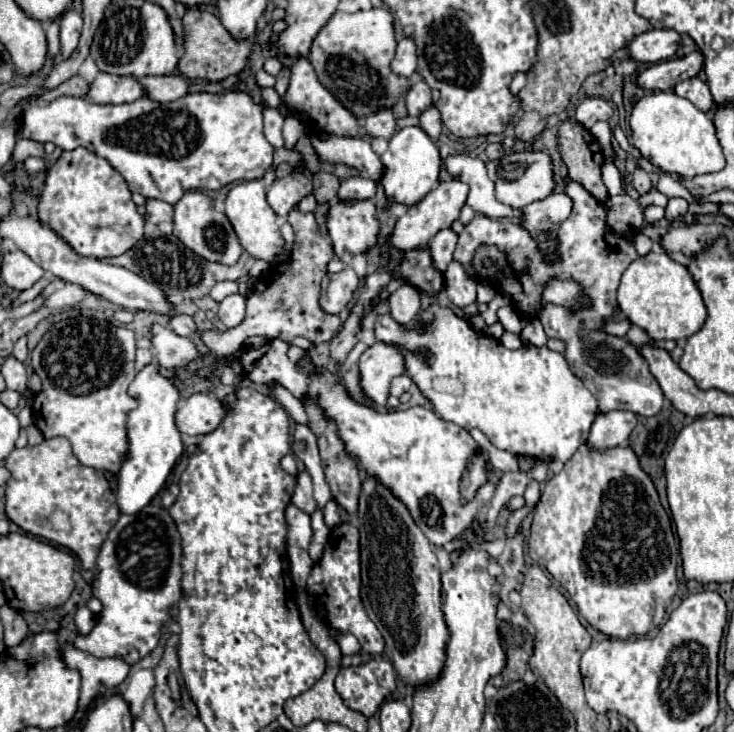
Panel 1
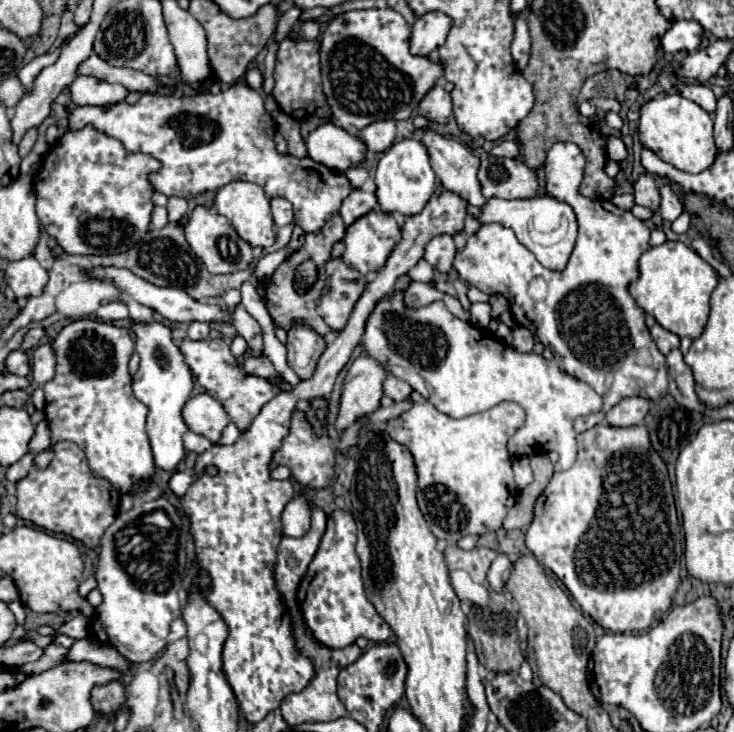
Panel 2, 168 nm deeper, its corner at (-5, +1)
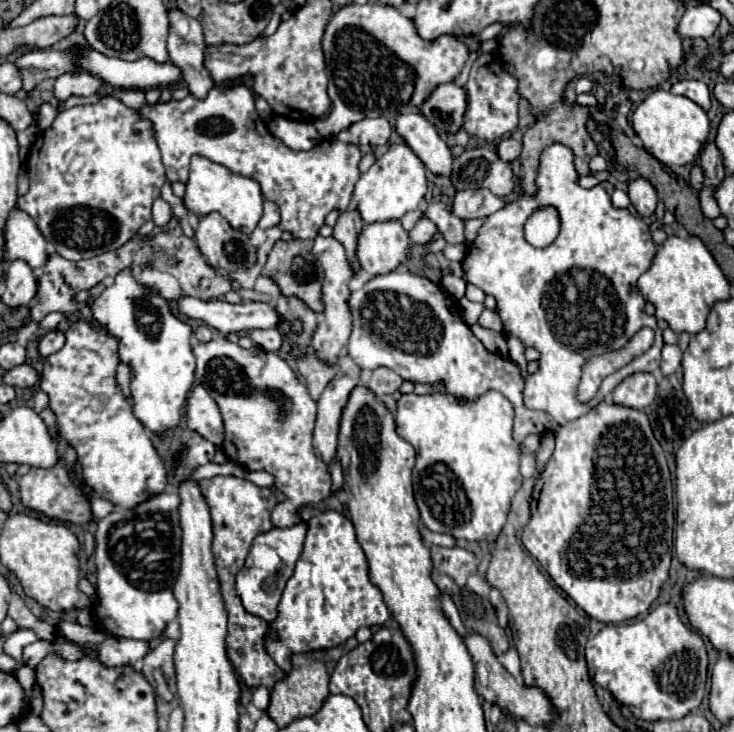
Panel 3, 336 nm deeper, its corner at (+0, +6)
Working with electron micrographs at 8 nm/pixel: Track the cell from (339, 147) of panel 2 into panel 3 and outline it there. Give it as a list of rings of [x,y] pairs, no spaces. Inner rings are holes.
[[[275,115],[269,121],[269,129],[281,143],[285,143],[289,149],[295,151],[311,149],[311,145],[315,145],[315,141],[321,139],[321,135],[317,133],[311,121],[291,121],[287,117]]]

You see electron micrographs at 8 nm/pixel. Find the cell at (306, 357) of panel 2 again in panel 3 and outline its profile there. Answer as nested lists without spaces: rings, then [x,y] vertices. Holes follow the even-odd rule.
[[[279,295],[275,309],[279,309],[279,313],[283,313],[283,317],[299,317],[303,321],[303,333],[299,337],[289,335],[289,339],[299,343],[301,347],[311,347],[311,333],[317,325],[315,311],[311,311],[301,299],[287,297],[287,295]]]

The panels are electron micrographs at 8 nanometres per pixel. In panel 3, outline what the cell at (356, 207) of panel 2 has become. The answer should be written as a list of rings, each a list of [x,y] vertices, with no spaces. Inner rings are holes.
[[[349,209],[347,213],[343,213],[337,223],[335,223],[335,231],[333,231],[333,237],[337,241],[343,243],[345,247],[345,253],[347,253],[347,261],[349,261],[349,267],[353,269],[353,275],[359,273],[359,261],[355,257],[355,251],[357,251],[357,237],[359,237],[359,231],[363,229],[363,221],[359,221],[359,213],[355,213],[355,209]]]

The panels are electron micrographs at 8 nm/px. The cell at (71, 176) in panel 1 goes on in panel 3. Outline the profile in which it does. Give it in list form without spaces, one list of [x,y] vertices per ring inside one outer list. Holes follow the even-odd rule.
[[[105,95],[93,105],[79,105],[59,113],[51,129],[41,131],[35,145],[31,145],[27,175],[31,187],[19,197],[19,207],[37,223],[45,241],[49,241],[61,257],[71,261],[89,259],[125,245],[137,229],[151,219],[151,205],[167,181],[153,123],[113,95]]]

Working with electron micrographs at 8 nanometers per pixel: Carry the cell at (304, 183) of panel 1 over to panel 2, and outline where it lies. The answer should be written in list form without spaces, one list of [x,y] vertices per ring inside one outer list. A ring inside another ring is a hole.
[[[272,198],[270,204],[272,204],[272,216],[274,216],[276,226],[286,226],[286,224],[294,222],[292,204],[286,198]]]

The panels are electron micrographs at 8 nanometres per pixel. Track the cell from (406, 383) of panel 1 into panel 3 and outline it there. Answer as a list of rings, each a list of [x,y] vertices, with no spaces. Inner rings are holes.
[[[379,367],[373,371],[373,375],[369,379],[369,389],[381,397],[381,395],[395,393],[401,387],[401,383],[403,383],[403,379],[393,369]]]

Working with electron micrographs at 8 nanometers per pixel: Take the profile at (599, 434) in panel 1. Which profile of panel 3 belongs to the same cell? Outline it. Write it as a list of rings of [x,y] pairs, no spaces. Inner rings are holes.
[[[635,373],[625,377],[613,391],[613,403],[627,405],[633,409],[645,409],[657,391],[657,381],[653,373]]]

